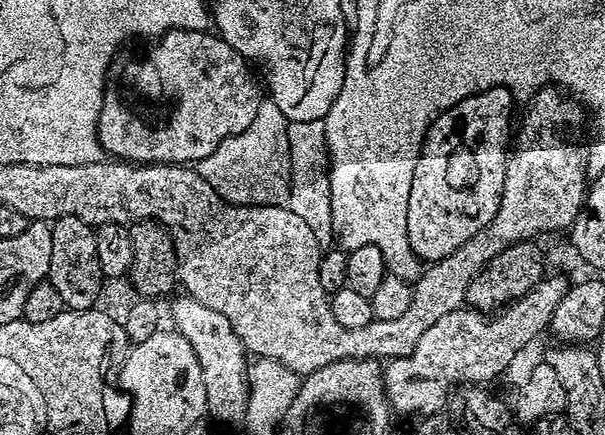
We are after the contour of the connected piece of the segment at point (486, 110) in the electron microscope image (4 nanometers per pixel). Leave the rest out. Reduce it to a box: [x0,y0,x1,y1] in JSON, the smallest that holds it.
[408,85,515,263]

